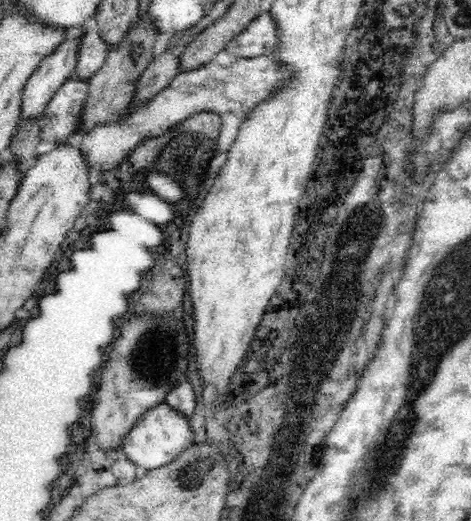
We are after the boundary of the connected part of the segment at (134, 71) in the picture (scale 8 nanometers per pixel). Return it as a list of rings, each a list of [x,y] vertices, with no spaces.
[[[140,22],[114,45],[103,64],[103,67],[92,76],[88,83],[86,108],[79,120],[79,130],[84,134],[92,130],[96,124],[112,120],[114,116],[124,112],[128,103],[134,98],[136,85],[143,70],[152,62],[152,48],[156,44],[159,29],[150,22]]]

